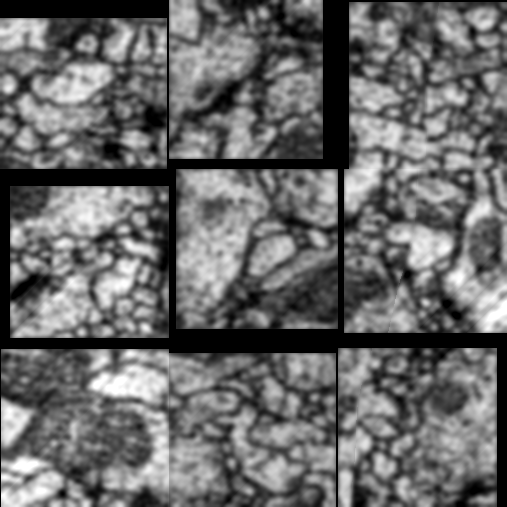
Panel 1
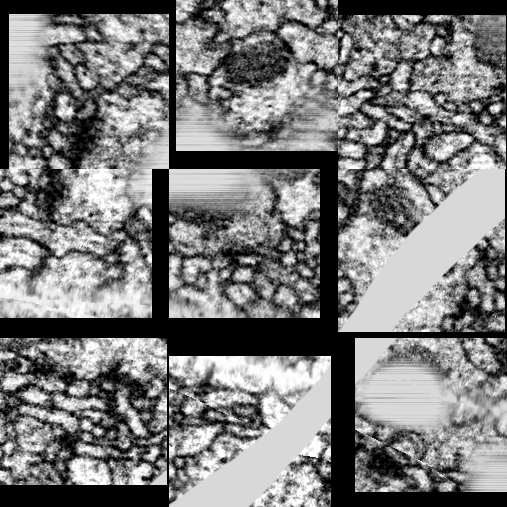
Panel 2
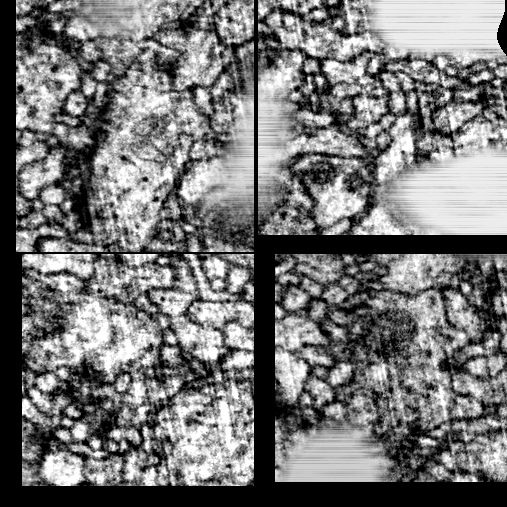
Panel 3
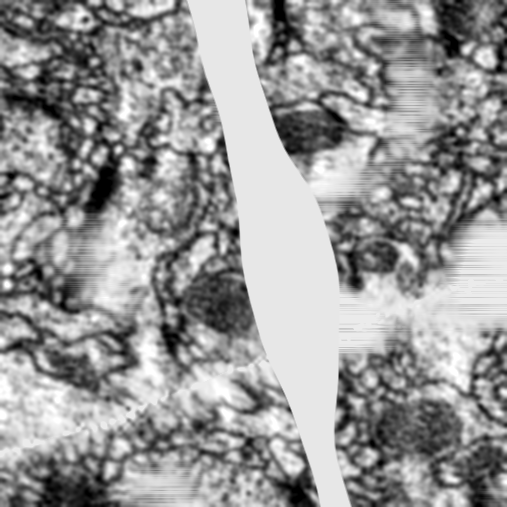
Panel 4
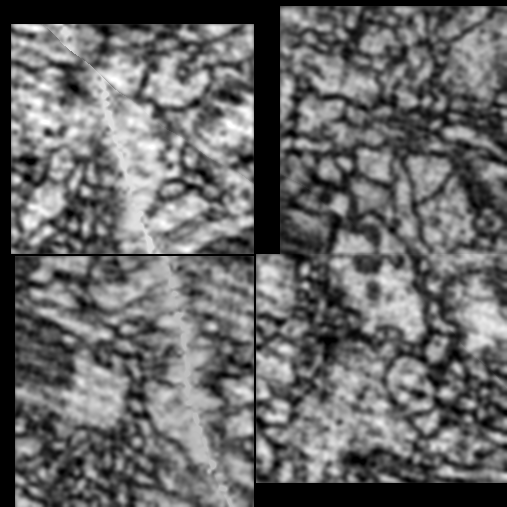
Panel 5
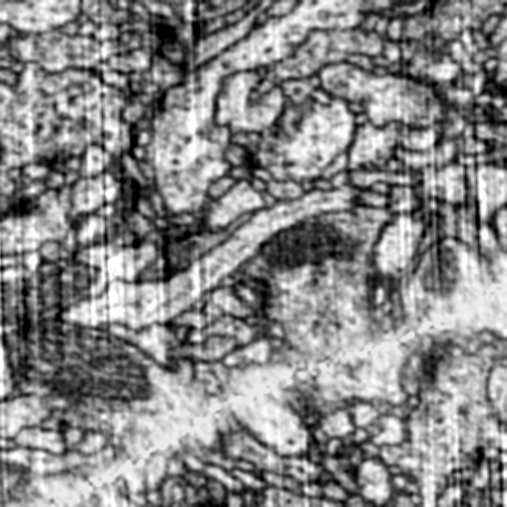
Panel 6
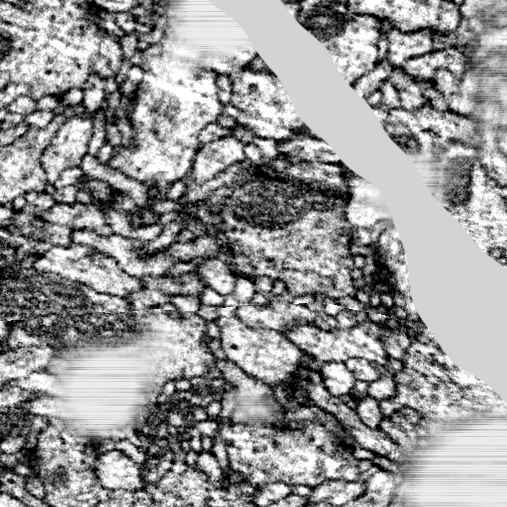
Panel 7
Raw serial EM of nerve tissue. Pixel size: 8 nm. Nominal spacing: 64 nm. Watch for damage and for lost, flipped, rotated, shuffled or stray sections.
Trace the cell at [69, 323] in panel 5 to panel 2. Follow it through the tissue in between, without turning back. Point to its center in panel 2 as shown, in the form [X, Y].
[9, 252]

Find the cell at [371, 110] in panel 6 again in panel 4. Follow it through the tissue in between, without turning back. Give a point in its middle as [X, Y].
[386, 123]

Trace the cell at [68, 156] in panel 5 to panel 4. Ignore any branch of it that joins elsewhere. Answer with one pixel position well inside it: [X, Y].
[101, 155]

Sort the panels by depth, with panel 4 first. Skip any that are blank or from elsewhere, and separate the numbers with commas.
4, 2, 3, 1, 7, 5, 6

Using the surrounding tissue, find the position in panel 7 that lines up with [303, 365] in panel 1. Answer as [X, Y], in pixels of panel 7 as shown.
[255, 250]

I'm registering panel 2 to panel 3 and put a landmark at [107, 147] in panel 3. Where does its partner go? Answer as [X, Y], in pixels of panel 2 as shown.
[99, 159]

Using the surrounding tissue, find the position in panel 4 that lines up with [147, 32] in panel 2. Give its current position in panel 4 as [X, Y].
[157, 86]

